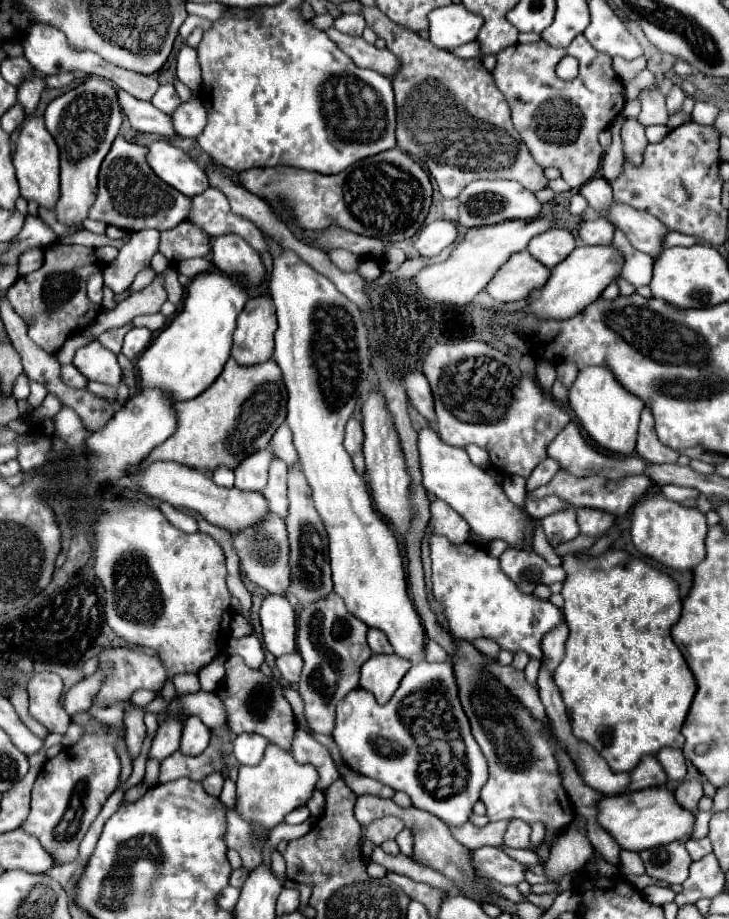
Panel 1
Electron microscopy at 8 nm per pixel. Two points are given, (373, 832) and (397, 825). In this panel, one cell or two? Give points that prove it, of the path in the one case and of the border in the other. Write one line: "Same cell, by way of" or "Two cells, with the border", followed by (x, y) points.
Same cell, by way of (384, 825)

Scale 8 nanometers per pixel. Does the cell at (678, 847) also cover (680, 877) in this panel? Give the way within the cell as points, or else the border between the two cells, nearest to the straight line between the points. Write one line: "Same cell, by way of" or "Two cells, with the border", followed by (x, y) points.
Same cell, by way of (675, 862)

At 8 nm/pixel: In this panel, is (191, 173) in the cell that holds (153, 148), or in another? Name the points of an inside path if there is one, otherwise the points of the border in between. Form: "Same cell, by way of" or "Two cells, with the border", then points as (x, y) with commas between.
Same cell, by way of (190, 173)

